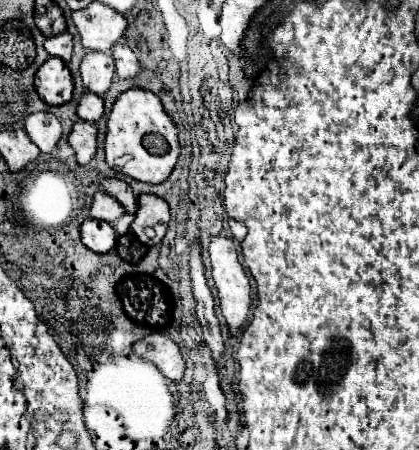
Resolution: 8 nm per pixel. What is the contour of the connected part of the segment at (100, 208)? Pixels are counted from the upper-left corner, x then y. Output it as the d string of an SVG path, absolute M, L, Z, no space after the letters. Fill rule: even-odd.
M96 192L94 194L94 202L90 208L90 216L96 220L106 220L106 222L114 222L124 214L122 204L118 204L118 200L114 200L110 194L106 192Z

